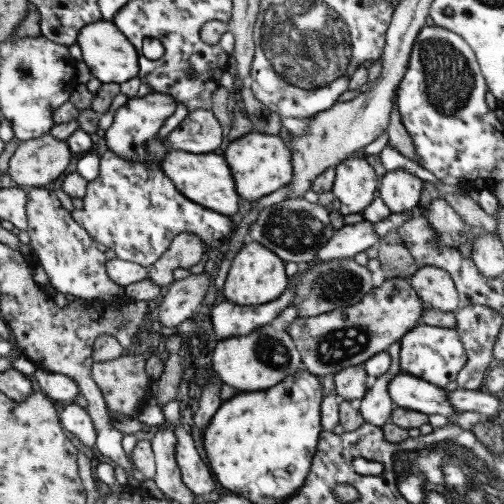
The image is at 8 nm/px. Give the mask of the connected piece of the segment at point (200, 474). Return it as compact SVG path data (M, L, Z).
M181 426L175 429L174 458L183 484L194 494L207 496L215 482L210 469L203 463L193 444L193 438Z

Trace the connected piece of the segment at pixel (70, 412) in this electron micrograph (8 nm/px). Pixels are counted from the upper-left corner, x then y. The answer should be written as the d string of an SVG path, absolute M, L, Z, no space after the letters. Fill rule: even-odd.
M74 402L63 408L58 420L61 428L71 432L83 446L91 448L95 444L95 427L93 427L92 419Z

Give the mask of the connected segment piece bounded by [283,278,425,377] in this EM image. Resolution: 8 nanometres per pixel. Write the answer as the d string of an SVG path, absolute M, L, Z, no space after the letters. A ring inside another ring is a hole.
M389 278L363 295L357 304L345 308L335 308L331 312L324 312L319 316L309 316L309 318L295 316L289 324L284 324L283 328L285 333L293 339L303 368L315 376L323 377L327 374L334 375L342 368L362 364L369 356L386 351L389 344L398 342L405 332L409 332L409 328L418 325L418 319L421 318L424 307L425 304L417 298L417 293L411 287L409 278Z

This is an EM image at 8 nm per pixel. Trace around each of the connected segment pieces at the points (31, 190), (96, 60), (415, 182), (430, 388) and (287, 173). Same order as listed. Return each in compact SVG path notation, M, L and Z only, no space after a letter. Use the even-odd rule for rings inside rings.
M29 187L26 192L26 232L29 237L29 248L31 253L37 258L38 266L41 266L43 272L47 276L48 284L55 291L67 297L79 298L84 300L114 300L117 296L124 295L124 288L114 284L108 277L105 271L105 256L103 252L97 249L94 240L71 219L70 212L64 210L57 200L55 194L41 187Z
M100 19L82 26L77 32L76 44L81 51L81 60L86 64L91 76L99 82L121 84L138 76L137 53L111 20Z
M391 170L379 179L377 196L390 213L418 207L422 181L406 170Z
M403 372L389 378L387 395L397 407L405 407L425 415L441 415L446 419L458 412L449 403L446 390Z
M252 130L224 146L219 153L227 162L235 193L241 199L257 201L281 186L286 186L293 179L292 152L282 134L270 135Z

